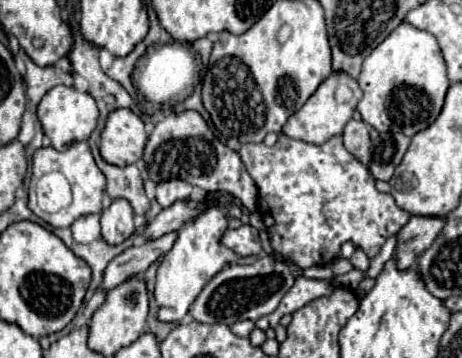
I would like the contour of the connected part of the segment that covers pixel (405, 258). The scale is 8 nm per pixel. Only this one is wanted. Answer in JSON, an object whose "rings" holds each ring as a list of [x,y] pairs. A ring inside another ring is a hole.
{"rings":[[[411,217],[409,223],[397,233],[397,249],[395,249],[397,269],[399,271],[411,269],[417,257],[431,247],[443,225],[445,219],[439,217]]]}

